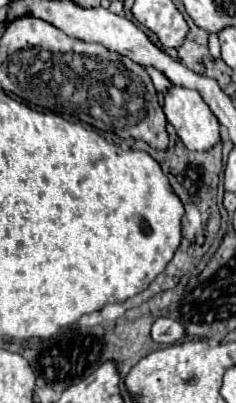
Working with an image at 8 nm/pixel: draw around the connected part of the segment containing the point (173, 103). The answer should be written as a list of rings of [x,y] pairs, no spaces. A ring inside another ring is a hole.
[[[169,86],[163,112],[187,150],[209,150],[219,142],[219,120],[197,90]]]

